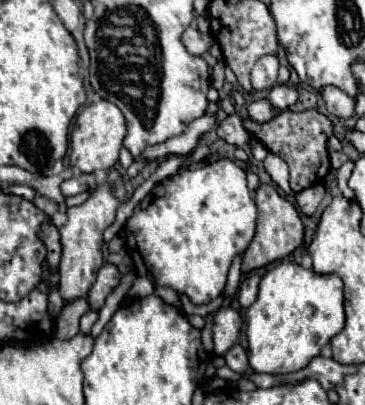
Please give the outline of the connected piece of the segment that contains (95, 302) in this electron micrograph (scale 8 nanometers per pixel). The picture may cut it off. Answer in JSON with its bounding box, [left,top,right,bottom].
[87,263,121,311]

